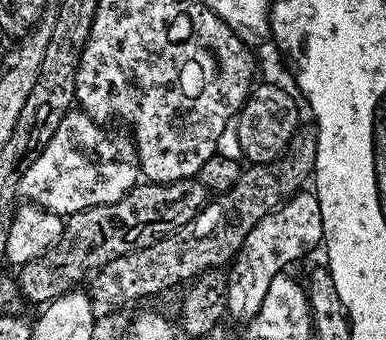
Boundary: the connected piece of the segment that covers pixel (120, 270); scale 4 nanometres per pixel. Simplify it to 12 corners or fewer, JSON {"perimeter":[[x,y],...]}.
{"perimeter":[[302,126],[192,223],[107,261],[94,304],[149,299],[237,256],[247,233],[310,182]]}

